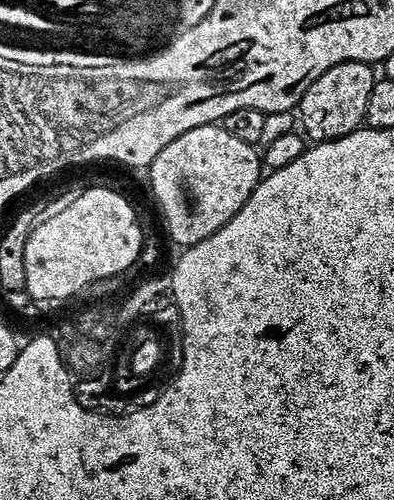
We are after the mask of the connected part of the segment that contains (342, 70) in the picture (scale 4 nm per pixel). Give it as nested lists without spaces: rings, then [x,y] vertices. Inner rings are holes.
[[[345,62],[329,69],[316,83],[302,100],[301,109],[306,109],[306,130],[314,138],[346,138],[359,125],[366,121],[366,109],[368,98],[372,94],[372,88],[378,81],[377,69],[372,68],[366,62]]]

